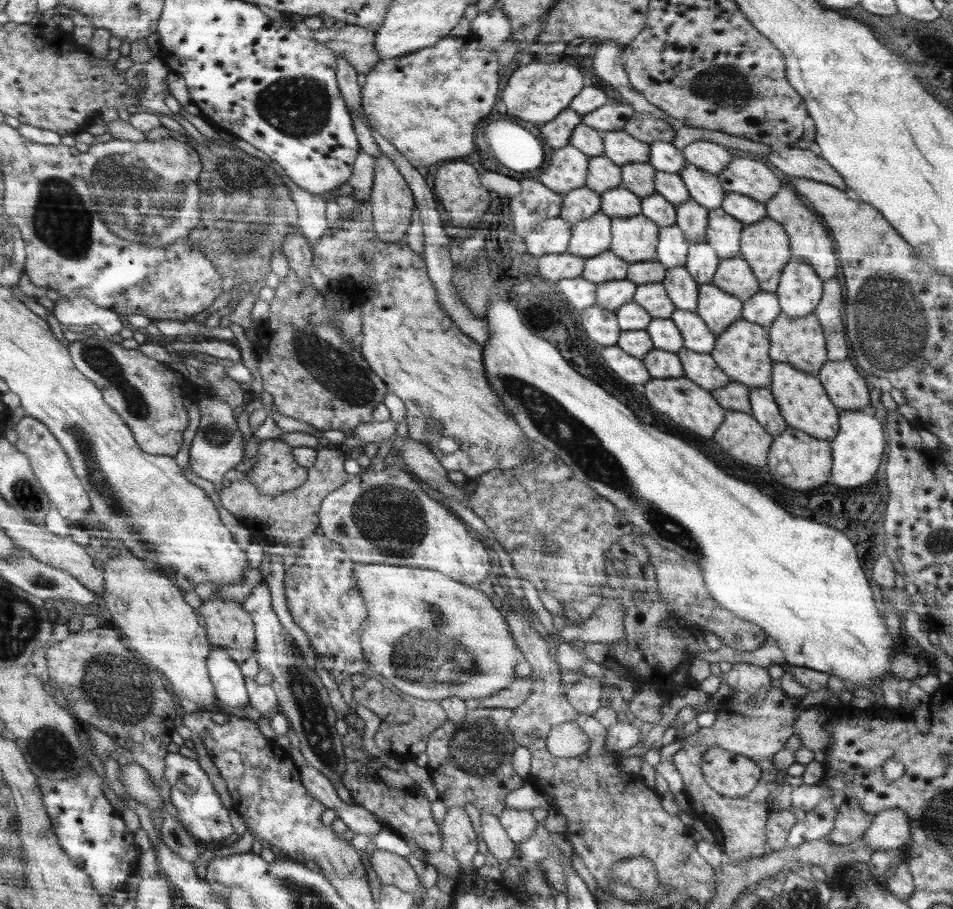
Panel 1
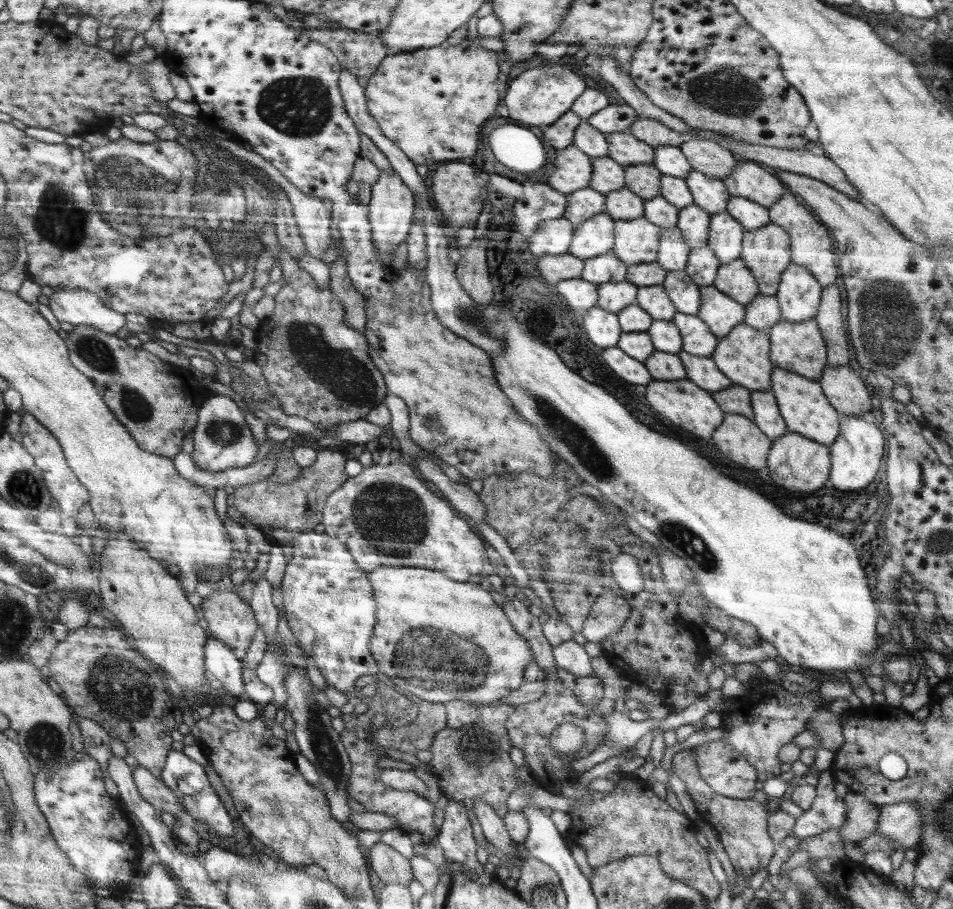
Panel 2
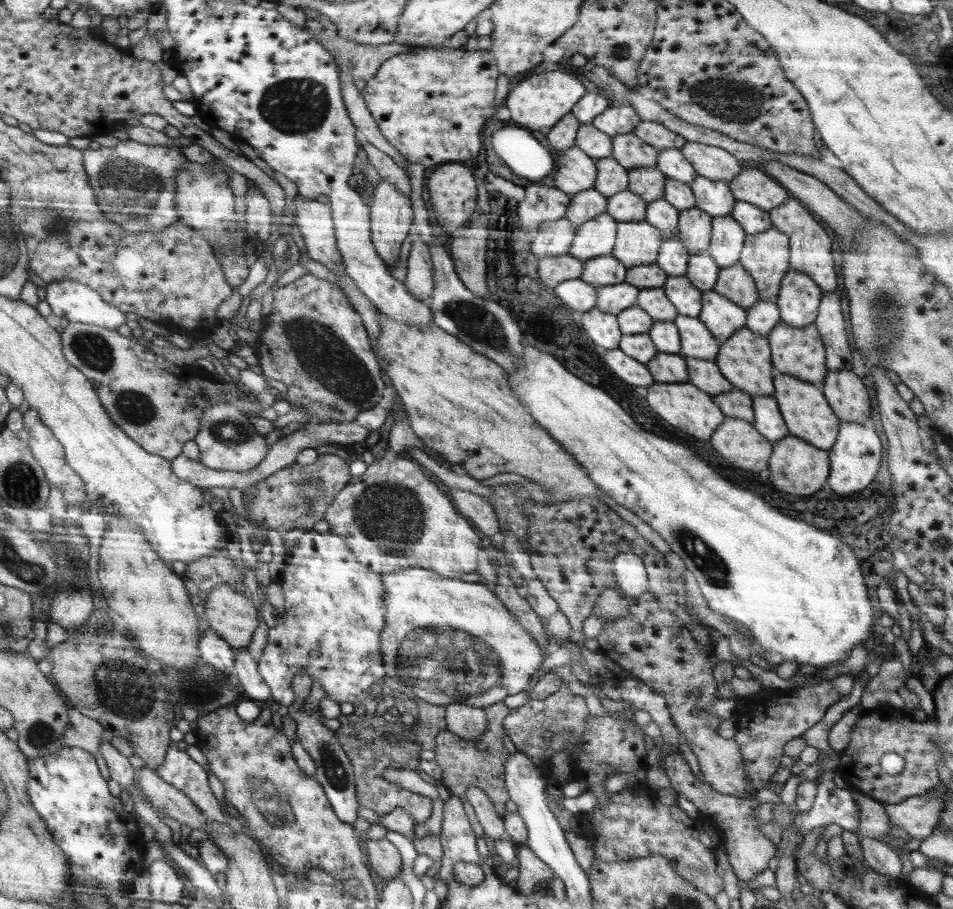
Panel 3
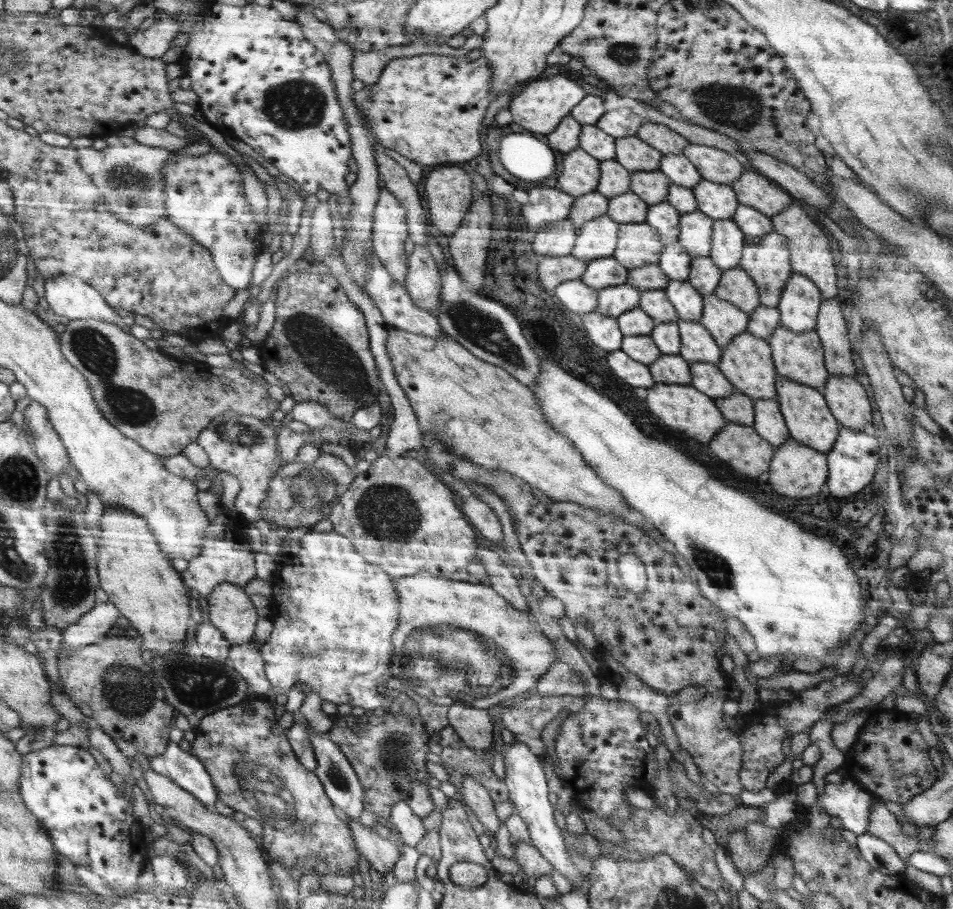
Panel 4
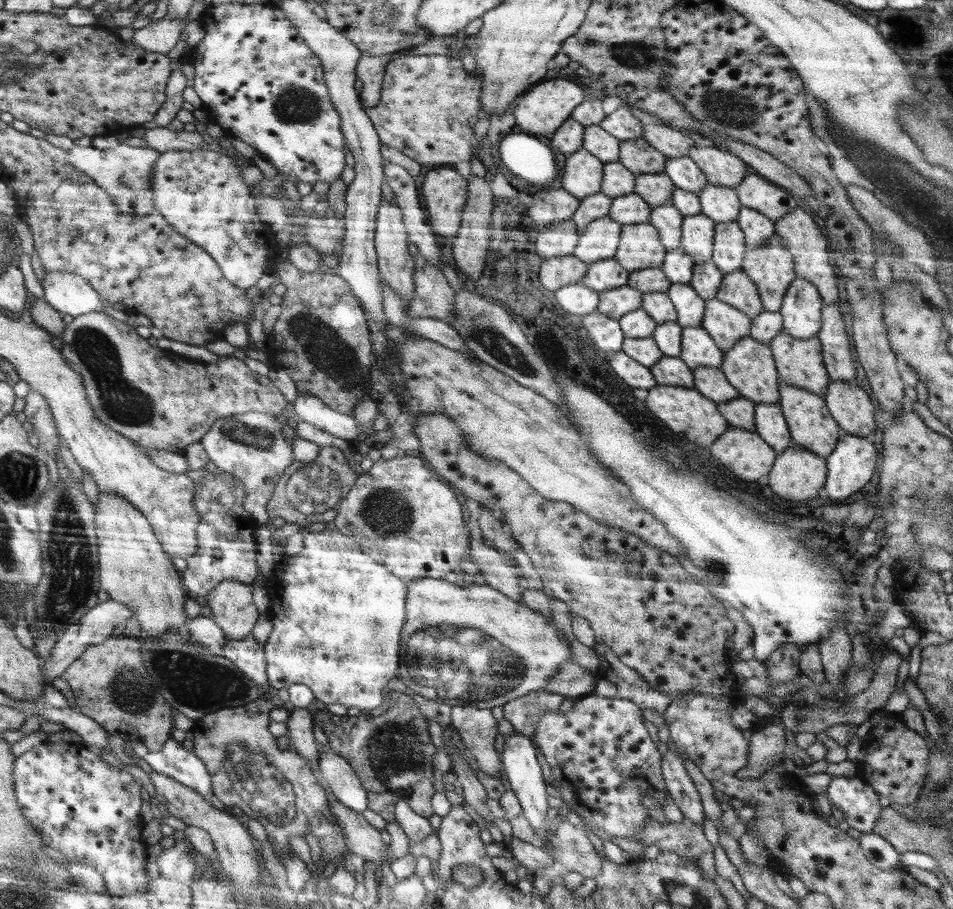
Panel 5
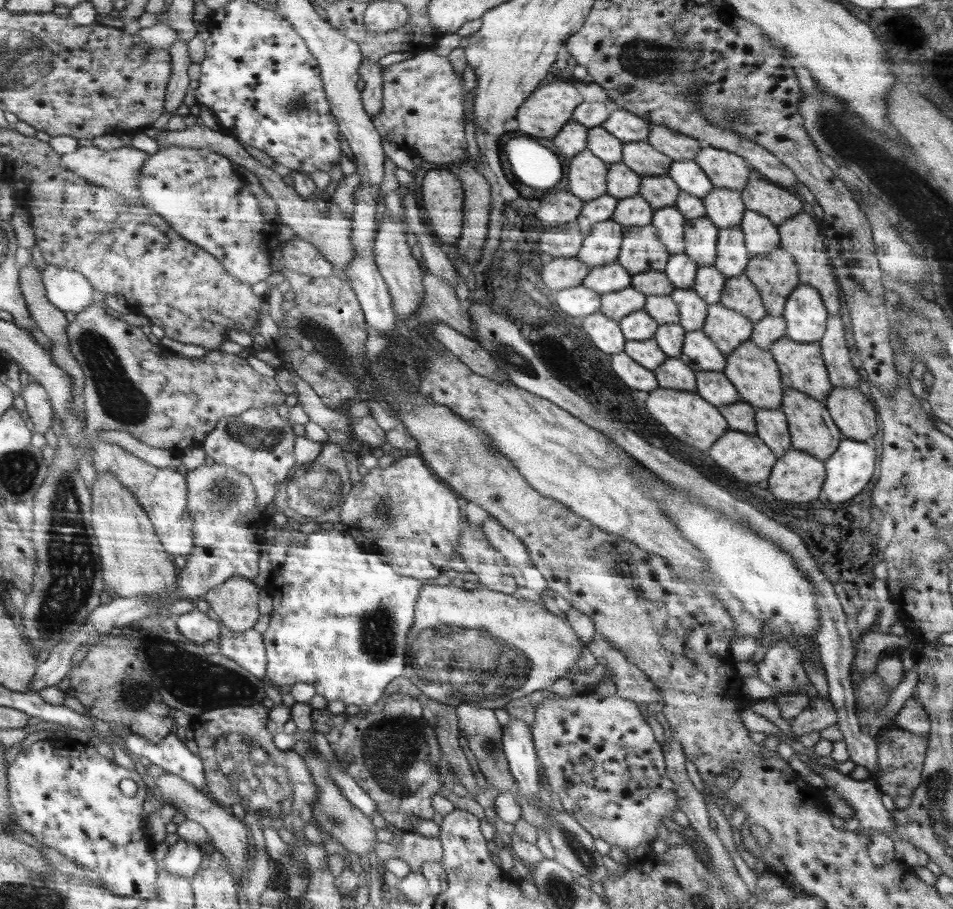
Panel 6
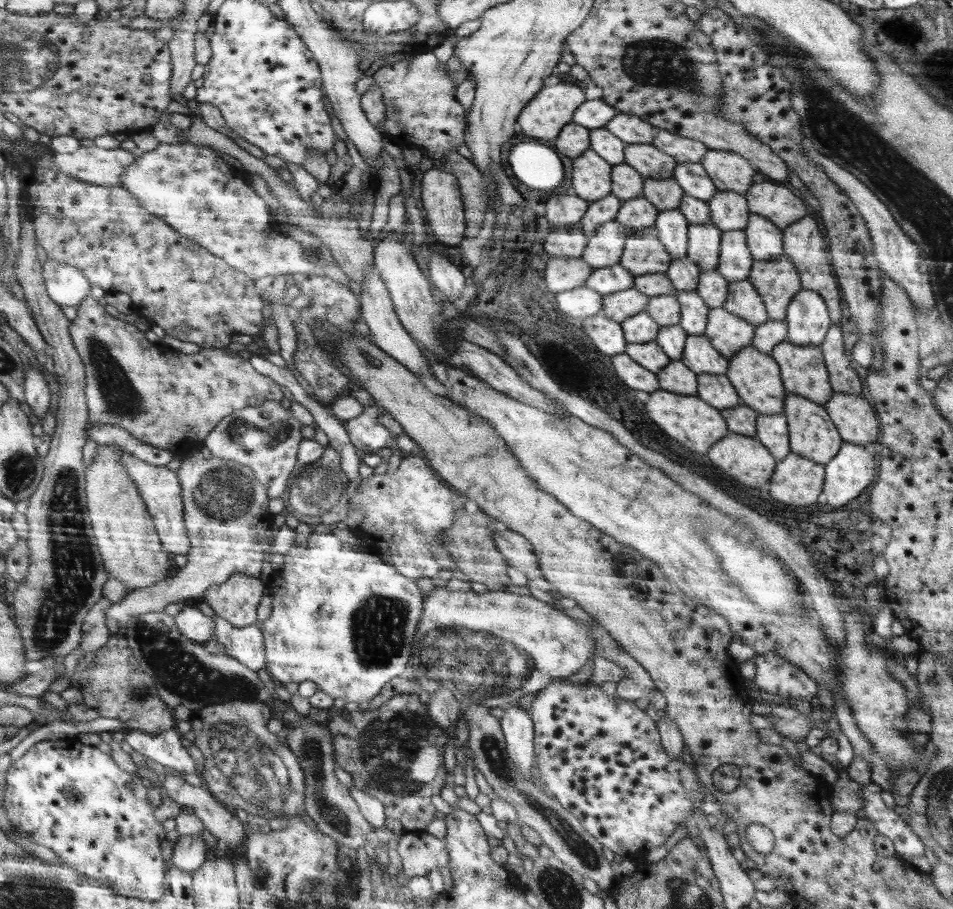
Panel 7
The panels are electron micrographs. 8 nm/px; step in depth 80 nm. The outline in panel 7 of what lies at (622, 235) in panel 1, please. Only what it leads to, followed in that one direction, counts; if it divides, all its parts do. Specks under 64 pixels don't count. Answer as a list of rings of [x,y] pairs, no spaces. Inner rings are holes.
[[[655,227],[642,229],[641,234],[630,236],[622,252],[621,266],[634,277],[653,273],[666,273],[673,263]]]

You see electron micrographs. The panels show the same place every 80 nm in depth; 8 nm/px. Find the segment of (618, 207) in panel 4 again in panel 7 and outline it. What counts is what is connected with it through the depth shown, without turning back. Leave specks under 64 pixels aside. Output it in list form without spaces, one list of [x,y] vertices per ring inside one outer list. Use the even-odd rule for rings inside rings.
[[[643,196],[622,201],[615,220],[623,225],[642,230],[649,226],[655,227],[659,210]]]

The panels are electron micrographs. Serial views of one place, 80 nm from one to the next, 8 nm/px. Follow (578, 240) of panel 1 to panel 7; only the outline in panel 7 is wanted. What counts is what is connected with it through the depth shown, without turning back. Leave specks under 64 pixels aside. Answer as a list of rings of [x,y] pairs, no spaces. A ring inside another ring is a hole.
[[[616,220],[605,222],[595,230],[592,238],[589,238],[580,258],[594,270],[614,267],[621,262],[626,240],[626,225]]]

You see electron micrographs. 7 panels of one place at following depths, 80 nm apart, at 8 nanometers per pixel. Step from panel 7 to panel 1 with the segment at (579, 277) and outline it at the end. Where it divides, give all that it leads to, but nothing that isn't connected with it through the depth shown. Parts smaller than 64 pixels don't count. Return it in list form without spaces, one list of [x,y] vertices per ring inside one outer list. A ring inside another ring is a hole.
[[[563,253],[562,256],[544,256],[538,260],[538,272],[552,282],[562,278],[577,278],[585,271],[586,260],[583,257]]]

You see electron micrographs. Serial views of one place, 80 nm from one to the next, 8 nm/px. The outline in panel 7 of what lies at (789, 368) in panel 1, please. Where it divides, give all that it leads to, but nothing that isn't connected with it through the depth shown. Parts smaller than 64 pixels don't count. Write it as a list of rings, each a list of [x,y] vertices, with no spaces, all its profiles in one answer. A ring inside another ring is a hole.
[[[791,394],[785,400],[783,414],[789,417],[790,444],[793,444],[793,452],[805,456],[810,460],[816,460],[818,464],[829,463],[838,454],[843,446],[838,429],[829,416],[828,410],[818,406],[816,401],[808,400],[804,396]]]

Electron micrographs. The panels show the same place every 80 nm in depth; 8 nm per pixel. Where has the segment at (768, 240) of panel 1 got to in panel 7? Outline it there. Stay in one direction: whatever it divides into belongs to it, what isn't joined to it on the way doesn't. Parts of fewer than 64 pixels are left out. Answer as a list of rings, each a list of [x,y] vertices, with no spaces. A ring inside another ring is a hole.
[[[786,254],[776,260],[753,260],[747,279],[756,286],[772,320],[785,320],[790,302],[804,289],[797,266]]]

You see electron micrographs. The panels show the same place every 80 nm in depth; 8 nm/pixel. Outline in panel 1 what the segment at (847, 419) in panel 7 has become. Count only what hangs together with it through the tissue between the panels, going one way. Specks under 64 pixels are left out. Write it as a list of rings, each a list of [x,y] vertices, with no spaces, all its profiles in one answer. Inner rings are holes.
[[[831,360],[817,377],[838,408],[863,411],[870,404],[866,382],[848,360]]]

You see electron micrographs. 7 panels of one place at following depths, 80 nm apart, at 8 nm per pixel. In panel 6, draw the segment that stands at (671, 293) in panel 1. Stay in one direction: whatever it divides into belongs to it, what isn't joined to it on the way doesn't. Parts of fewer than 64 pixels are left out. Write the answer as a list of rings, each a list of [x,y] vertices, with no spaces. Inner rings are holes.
[[[675,288],[670,296],[679,311],[679,325],[685,331],[704,328],[709,305],[693,288]]]

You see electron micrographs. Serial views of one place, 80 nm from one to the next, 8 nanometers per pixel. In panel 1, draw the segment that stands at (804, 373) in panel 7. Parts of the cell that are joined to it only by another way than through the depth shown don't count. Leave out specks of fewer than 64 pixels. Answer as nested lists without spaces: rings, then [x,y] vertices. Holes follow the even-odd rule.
[[[812,313],[801,318],[780,315],[769,326],[768,331],[772,339],[772,350],[769,351],[769,356],[774,363],[787,362],[792,364],[794,368],[817,377],[818,372],[821,371],[821,368],[825,366],[824,362],[826,362],[826,339],[816,314]]]

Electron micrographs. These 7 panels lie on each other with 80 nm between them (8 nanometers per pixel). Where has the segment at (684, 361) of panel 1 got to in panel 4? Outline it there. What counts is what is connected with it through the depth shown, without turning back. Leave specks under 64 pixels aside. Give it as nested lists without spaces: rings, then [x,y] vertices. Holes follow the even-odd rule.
[[[690,362],[689,372],[692,378],[691,385],[706,393],[706,396],[726,398],[736,392],[732,382],[725,377],[725,374],[715,364]]]

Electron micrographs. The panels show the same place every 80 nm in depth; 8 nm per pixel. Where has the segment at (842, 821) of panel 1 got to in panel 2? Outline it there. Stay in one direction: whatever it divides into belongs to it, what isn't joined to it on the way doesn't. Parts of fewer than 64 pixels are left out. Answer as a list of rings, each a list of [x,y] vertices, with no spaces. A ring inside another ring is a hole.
[[[848,792],[843,800],[847,817],[844,826],[839,827],[841,839],[858,843],[874,835],[882,807],[874,807],[866,798],[852,792]]]

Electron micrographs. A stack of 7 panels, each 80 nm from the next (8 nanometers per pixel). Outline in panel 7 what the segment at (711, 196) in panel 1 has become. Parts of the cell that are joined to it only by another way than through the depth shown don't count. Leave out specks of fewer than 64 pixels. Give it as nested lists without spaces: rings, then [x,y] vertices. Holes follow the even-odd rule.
[[[717,191],[707,201],[711,223],[721,231],[744,230],[750,219],[750,208],[745,196],[734,191]]]

